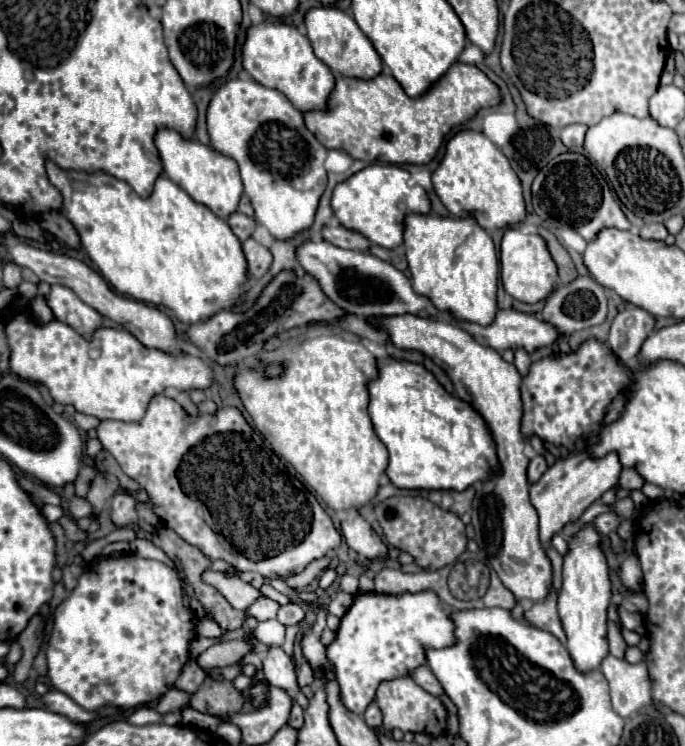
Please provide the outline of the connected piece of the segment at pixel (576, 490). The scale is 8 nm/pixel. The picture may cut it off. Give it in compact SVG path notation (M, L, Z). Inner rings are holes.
M578 444L578 452L570 454L566 460L558 460L552 468L548 468L548 470L544 472L544 476L542 476L536 484L530 486L530 502L532 502L532 506L536 508L538 516L540 516L540 542L542 542L542 546L546 546L568 522L578 520L578 518L584 514L584 510L586 510L592 502L596 502L604 492L608 492L610 488L614 488L614 486L618 484L618 474L620 474L620 470L622 470L622 464L618 462L618 456L616 456L614 452L608 454L606 458L592 460L592 458L584 452L584 446L582 446L582 444Z

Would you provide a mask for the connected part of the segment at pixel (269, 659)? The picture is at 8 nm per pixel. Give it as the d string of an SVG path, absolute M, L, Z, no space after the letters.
M270 646L264 660L262 660L262 672L264 678L268 680L270 686L278 686L296 699L296 702L304 709L308 704L308 699L302 693L298 680L296 680L296 670L290 660L290 656L280 648L280 646Z

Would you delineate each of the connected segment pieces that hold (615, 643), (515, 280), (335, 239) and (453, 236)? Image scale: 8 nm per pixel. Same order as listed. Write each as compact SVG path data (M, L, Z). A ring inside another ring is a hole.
M608 620L608 642L610 642L610 654L616 658L622 658L626 650L626 642L622 640L622 634L612 620Z
M508 228L500 244L500 280L504 290L520 302L534 304L538 300L544 300L558 282L556 264L550 258L544 238L538 234L524 234L518 228Z
M324 226L322 236L326 242L340 246L340 248L350 248L350 250L368 250L370 248L370 242L362 234L356 234L344 226Z
M408 214L404 220L404 248L408 268L412 272L412 286L418 294L428 296L438 310L450 310L456 318L490 324L496 308L498 290L498 258L490 234L472 216L438 216L438 214Z

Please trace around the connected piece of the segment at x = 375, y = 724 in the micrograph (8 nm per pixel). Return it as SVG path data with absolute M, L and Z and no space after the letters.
M372 702L372 704L366 708L364 720L366 720L366 724L368 724L370 728L382 728L382 712L380 712L380 708L378 708L376 702Z

